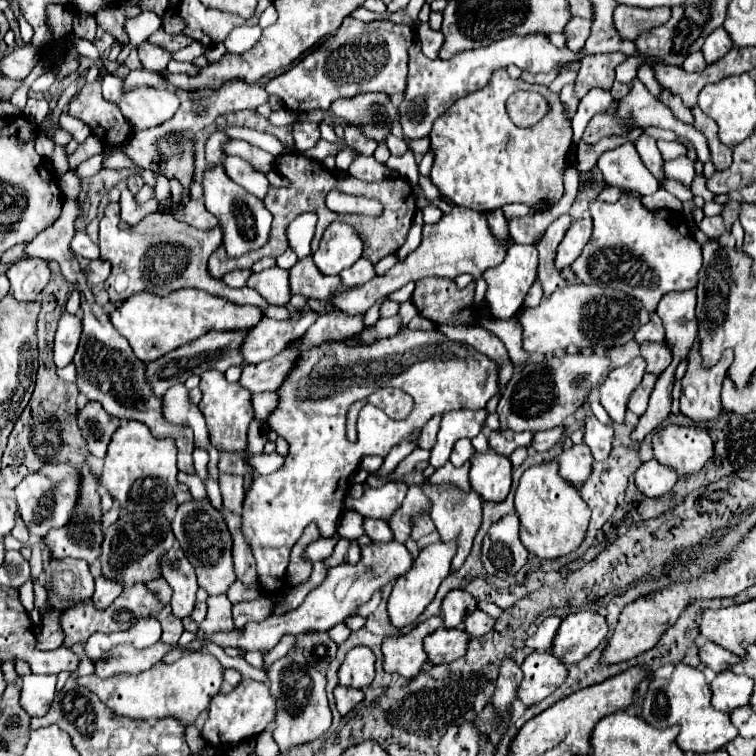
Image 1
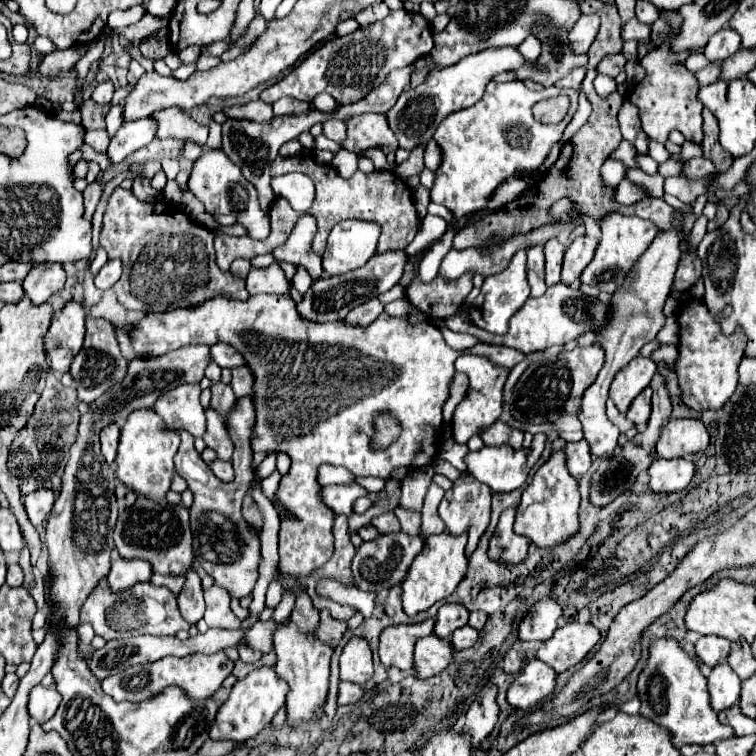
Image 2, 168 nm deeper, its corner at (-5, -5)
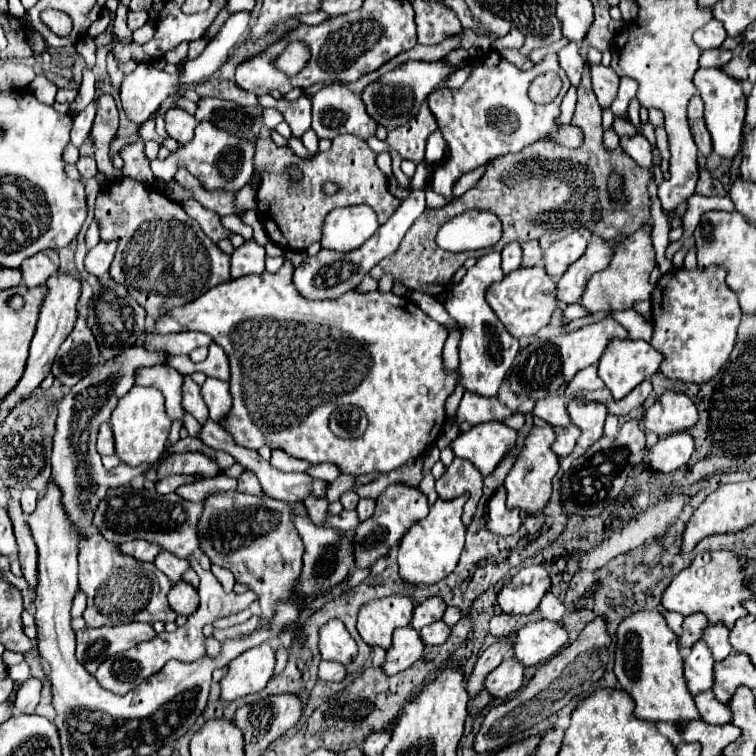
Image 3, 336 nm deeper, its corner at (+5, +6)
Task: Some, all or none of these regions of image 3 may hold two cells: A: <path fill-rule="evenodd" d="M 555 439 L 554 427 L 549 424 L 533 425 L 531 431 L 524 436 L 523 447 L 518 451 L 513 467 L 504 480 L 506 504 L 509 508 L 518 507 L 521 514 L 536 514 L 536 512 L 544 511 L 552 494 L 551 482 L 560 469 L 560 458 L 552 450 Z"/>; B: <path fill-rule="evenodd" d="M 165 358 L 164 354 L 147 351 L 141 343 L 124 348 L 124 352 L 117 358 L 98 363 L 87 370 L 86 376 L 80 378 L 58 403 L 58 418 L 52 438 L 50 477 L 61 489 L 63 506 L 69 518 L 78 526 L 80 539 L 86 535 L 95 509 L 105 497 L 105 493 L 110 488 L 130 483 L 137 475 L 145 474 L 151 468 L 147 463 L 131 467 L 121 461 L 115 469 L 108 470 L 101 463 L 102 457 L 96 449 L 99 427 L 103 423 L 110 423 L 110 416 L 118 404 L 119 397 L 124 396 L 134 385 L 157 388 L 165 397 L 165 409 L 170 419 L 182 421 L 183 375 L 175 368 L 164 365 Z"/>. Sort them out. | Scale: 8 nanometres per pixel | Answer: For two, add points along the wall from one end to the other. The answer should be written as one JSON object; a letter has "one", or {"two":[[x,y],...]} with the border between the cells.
{"A":"one","B":{"two":[[163,365],[139,366],[134,371],[135,384]]}}

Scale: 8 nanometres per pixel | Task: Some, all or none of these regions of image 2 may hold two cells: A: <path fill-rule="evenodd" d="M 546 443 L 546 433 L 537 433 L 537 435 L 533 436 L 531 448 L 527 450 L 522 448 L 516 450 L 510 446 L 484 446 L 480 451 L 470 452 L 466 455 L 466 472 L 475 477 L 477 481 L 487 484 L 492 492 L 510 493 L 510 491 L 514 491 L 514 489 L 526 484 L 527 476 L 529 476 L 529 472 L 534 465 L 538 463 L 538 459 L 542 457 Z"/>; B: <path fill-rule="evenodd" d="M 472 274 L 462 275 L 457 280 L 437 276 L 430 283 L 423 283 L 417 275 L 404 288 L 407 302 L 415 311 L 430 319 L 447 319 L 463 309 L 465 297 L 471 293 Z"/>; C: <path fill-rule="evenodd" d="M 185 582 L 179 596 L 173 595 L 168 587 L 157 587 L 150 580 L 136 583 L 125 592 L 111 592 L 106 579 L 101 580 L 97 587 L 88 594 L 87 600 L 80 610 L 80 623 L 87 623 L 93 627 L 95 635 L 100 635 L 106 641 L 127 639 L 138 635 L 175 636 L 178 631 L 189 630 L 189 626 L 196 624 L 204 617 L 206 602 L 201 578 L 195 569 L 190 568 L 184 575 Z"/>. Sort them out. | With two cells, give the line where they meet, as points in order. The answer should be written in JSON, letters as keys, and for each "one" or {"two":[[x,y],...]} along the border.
{"A":"one","B":"one","C":{"two":[[176,596],[177,608],[190,624]]}}

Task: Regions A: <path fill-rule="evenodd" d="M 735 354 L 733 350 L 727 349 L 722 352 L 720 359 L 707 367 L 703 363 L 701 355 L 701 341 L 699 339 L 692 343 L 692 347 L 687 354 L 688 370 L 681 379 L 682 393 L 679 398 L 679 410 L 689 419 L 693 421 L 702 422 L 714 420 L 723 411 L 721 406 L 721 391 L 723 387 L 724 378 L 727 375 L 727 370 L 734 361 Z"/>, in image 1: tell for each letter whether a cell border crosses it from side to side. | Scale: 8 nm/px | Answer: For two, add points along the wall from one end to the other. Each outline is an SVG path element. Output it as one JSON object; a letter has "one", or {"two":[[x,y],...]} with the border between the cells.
{"A":"one"}

